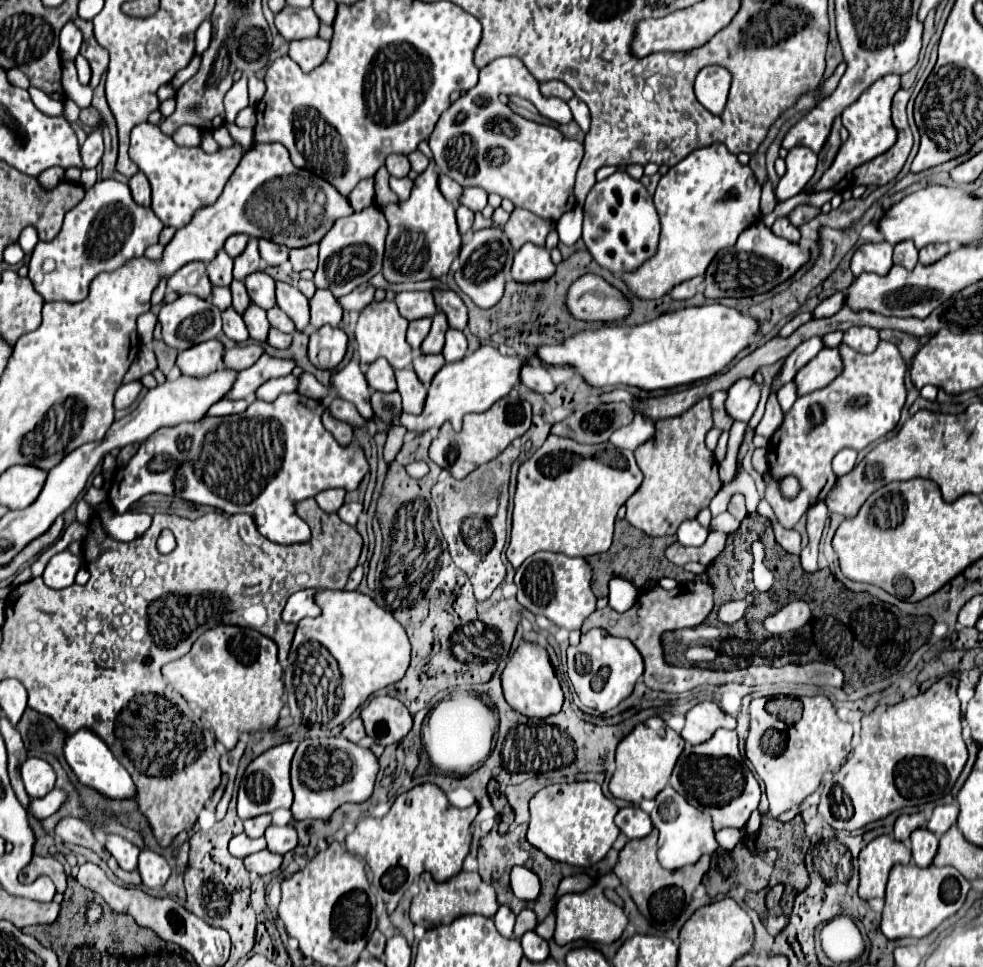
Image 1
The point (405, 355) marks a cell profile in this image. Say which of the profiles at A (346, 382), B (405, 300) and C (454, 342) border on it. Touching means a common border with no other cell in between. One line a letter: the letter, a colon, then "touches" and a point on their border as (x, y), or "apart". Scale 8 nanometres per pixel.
A: touches (358, 359)
B: touches (399, 311)
C: apart

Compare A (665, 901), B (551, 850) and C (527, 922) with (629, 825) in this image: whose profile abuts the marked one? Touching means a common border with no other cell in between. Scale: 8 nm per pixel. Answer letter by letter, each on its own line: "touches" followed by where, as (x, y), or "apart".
A: touches (641, 837)
B: touches (615, 822)
C: apart

